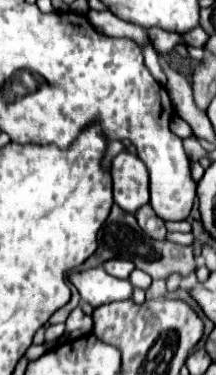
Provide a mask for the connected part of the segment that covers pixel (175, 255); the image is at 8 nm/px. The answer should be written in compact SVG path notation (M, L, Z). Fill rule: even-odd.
M118 205L112 207L110 217L106 219L106 223L100 229L96 253L88 261L84 261L84 265L80 265L77 271L92 269L94 265L102 265L108 259L130 259L138 269L146 271L152 279L168 279L172 273L188 277L190 273L196 273L196 269L198 269L192 245L176 245L170 241L154 241L152 237L142 233L136 217L132 213L126 213Z

